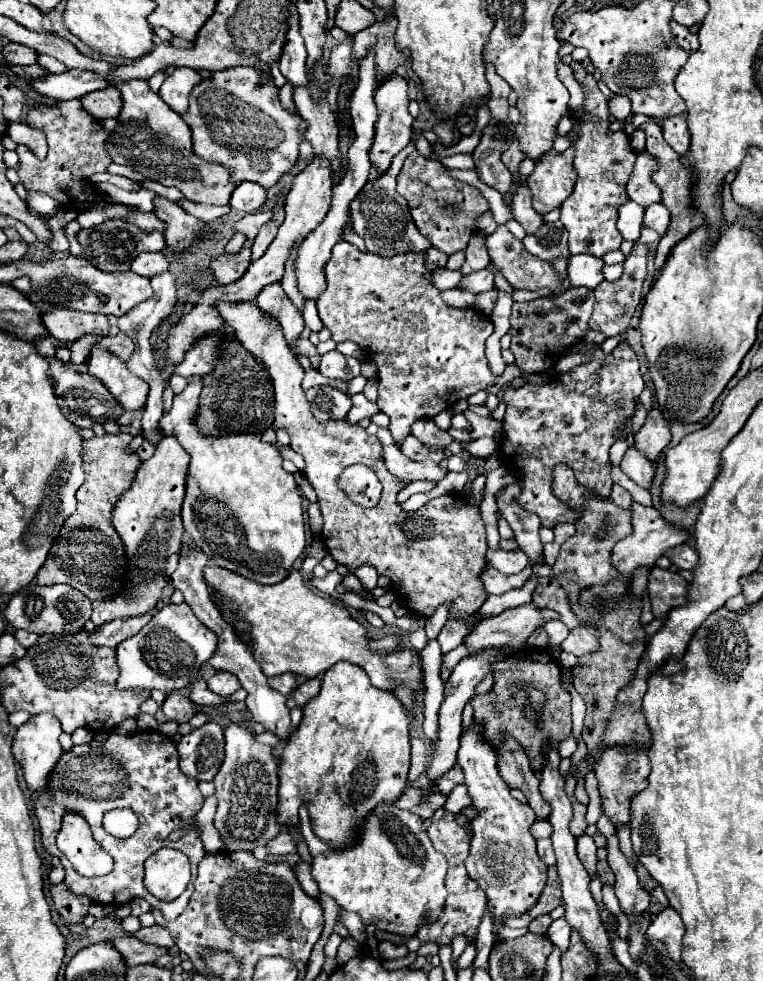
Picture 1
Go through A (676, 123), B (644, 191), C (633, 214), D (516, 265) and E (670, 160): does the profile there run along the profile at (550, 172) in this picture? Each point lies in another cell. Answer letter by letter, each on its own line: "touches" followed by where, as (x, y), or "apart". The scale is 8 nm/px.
A: apart
B: apart
C: apart
D: apart
E: apart

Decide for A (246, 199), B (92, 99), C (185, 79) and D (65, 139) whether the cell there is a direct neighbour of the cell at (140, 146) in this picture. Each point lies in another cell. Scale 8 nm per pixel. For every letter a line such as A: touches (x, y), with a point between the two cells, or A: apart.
A: touches (231, 195)
B: touches (121, 98)
C: touches (168, 104)
D: touches (107, 149)

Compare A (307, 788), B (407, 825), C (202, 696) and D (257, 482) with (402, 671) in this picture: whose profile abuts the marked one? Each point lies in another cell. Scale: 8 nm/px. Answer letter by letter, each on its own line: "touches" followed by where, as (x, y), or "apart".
A: touches (363, 670)
B: apart
C: apart
D: touches (249, 578)

